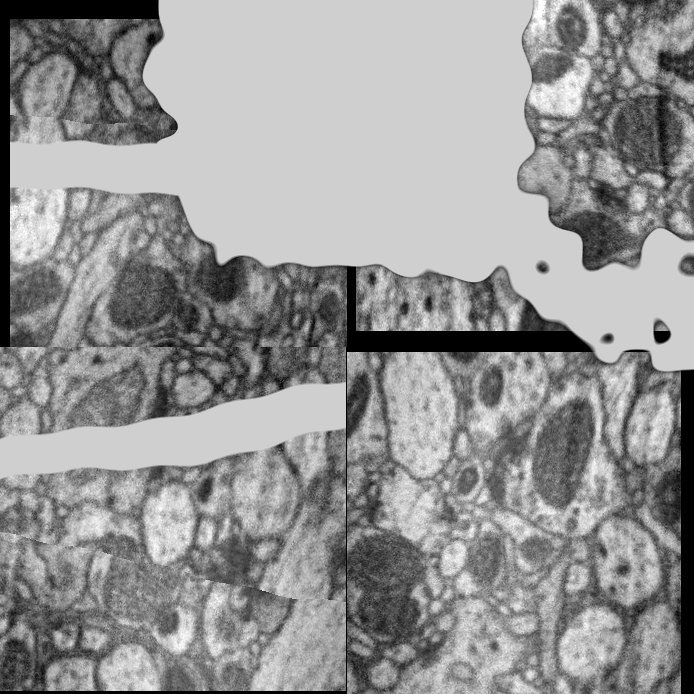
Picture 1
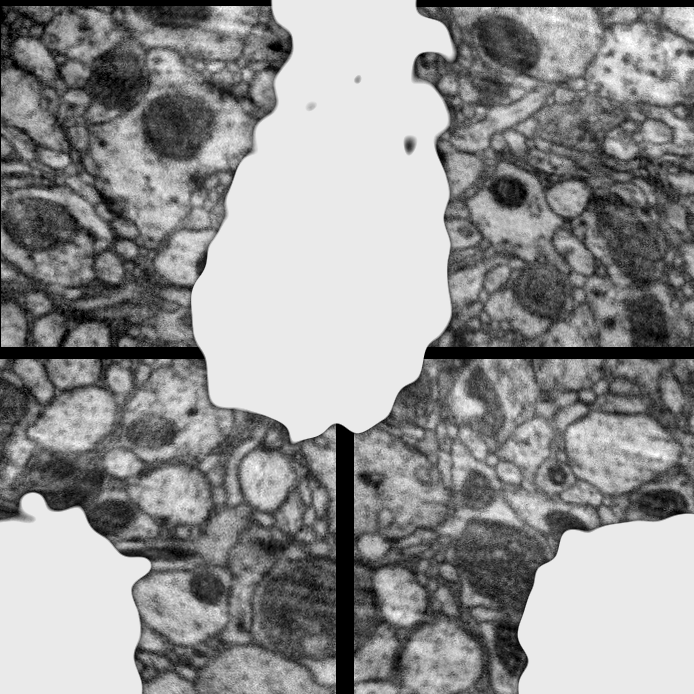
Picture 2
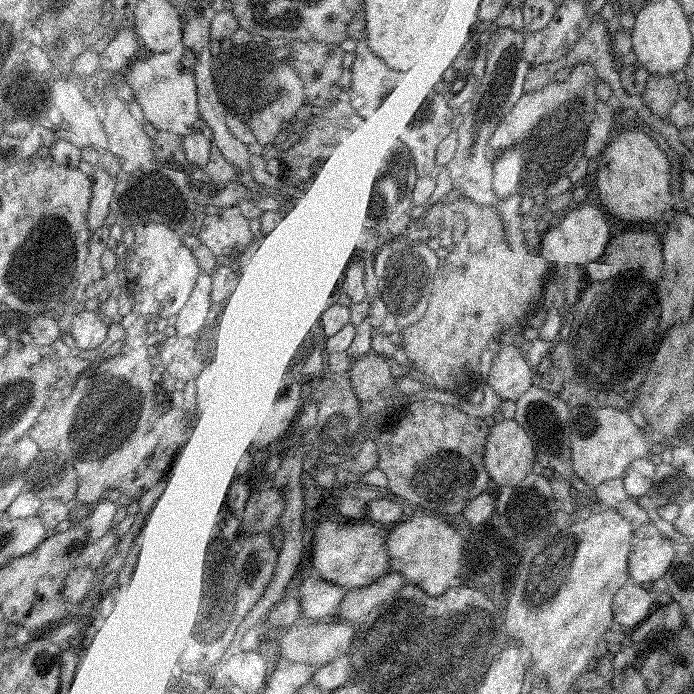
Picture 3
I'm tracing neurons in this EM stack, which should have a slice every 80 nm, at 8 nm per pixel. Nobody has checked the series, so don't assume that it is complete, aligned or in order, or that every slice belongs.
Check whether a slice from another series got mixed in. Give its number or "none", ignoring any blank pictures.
none

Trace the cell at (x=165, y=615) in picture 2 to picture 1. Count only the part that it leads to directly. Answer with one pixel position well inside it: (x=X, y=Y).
(x=265, y=495)

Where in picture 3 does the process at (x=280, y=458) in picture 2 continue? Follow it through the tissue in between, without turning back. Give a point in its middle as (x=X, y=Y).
(x=511, y=373)

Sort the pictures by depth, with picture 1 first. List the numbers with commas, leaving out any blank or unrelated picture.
1, 3, 2

